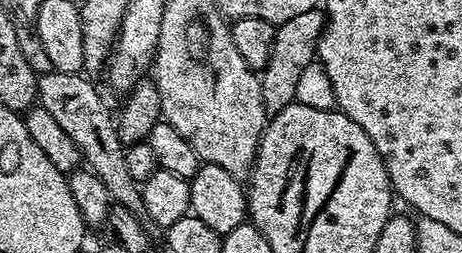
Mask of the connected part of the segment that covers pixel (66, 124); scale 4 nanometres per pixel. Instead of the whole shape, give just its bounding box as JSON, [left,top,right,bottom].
[38,71,144,213]

